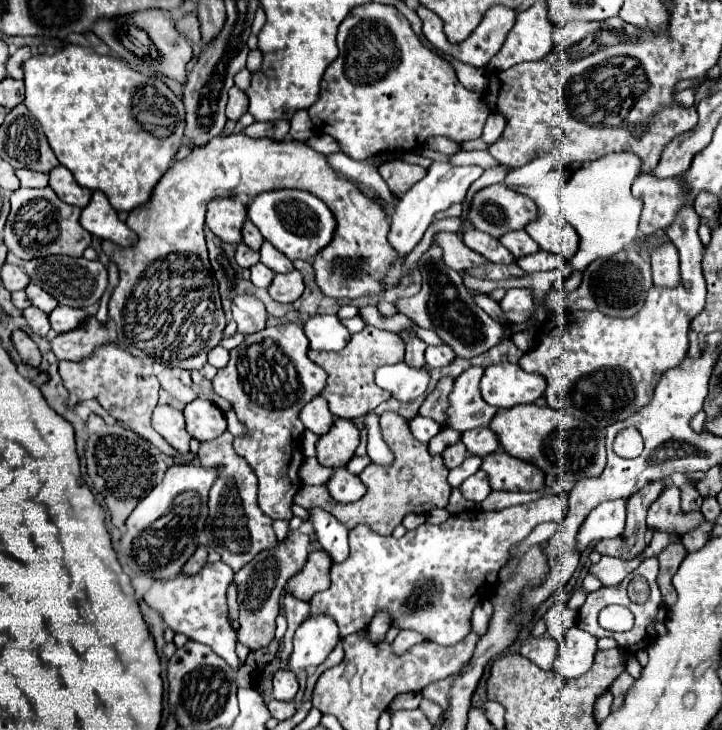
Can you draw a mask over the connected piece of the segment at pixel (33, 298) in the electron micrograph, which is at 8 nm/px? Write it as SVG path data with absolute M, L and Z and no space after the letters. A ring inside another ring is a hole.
M29 283L27 289L25 289L25 293L27 293L29 301L31 301L35 307L39 307L41 311L45 311L45 313L51 313L51 311L59 305L49 293L45 293L45 291L43 291L39 285L35 285L35 283Z

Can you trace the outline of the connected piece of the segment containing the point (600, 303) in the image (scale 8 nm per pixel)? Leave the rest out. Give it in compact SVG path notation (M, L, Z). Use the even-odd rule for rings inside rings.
M627 245L613 257L593 261L585 273L581 285L565 295L565 305L569 309L599 309L605 315L613 317L631 317L635 315L647 297L647 291L653 287L651 281L651 265L645 261L633 245Z

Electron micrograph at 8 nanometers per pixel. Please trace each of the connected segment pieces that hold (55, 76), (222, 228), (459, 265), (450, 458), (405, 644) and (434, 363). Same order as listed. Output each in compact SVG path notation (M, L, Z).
M67 45L55 55L33 55L23 63L23 71L25 105L41 123L53 153L59 163L73 173L75 181L81 187L103 191L115 211L133 211L145 205L181 147L185 131L183 101L175 97L161 79L141 75L117 57L97 55L79 45Z
M213 199L207 207L207 227L225 243L241 243L241 227L247 219L247 207L235 199Z
M437 233L437 243L443 249L443 261L455 271L469 271L473 267L487 265L483 255L471 251L457 233Z
M461 441L451 445L451 447L447 447L447 451L443 451L443 459L445 459L447 469L459 467L465 461L465 457L467 457L467 449L465 449L465 445Z
M405 629L405 631L401 631L397 637L395 637L395 641L393 641L393 651L397 653L397 655L401 655L403 651L407 651L411 645L415 645L415 643L423 643L423 641L427 641L421 633L417 633L417 631L413 631L413 629Z
M429 345L425 349L425 361L429 367L443 367L453 361L455 353L447 345Z

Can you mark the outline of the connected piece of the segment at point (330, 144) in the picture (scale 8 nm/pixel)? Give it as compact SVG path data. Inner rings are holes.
M313 135L311 139L307 139L307 143L309 143L309 147L313 147L315 151L325 153L325 155L331 155L331 153L339 153L341 151L339 149L339 143L333 137L329 137L329 135Z

